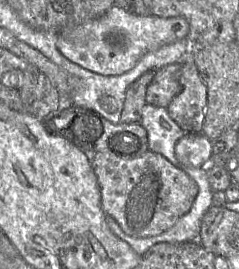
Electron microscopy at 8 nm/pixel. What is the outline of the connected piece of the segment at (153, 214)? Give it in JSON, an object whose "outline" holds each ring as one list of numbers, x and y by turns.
{"outline":[[149,150,134,159,123,159,110,152,96,152,91,165,100,186,104,212,117,221,124,233,132,237,156,236,168,230,190,210,198,194,198,185,189,175,161,154]]}

